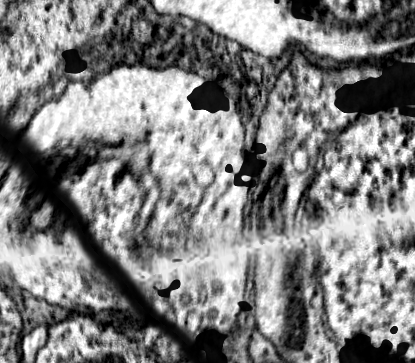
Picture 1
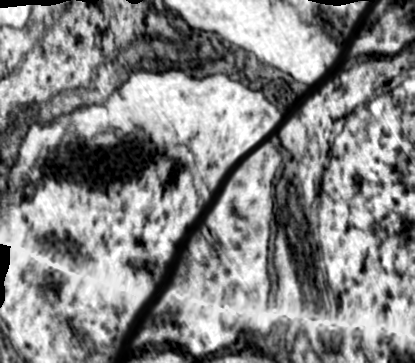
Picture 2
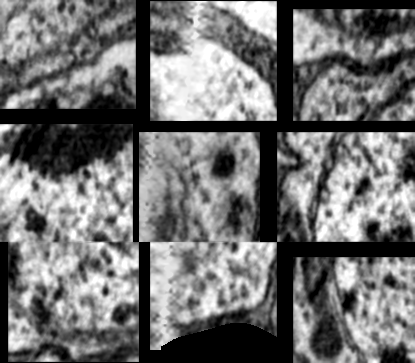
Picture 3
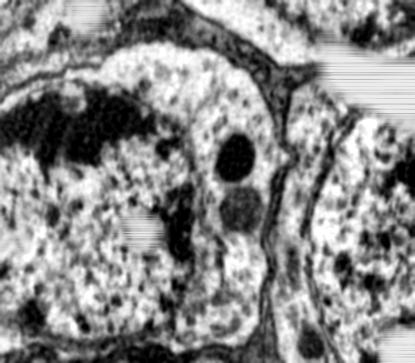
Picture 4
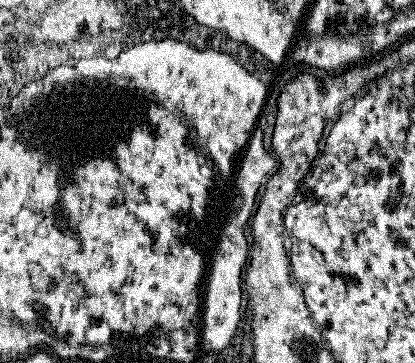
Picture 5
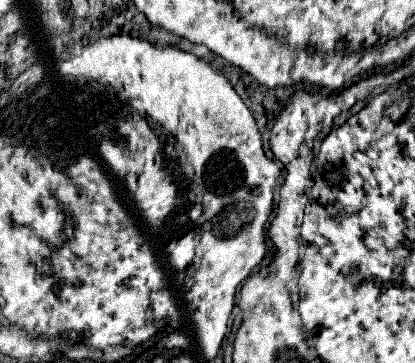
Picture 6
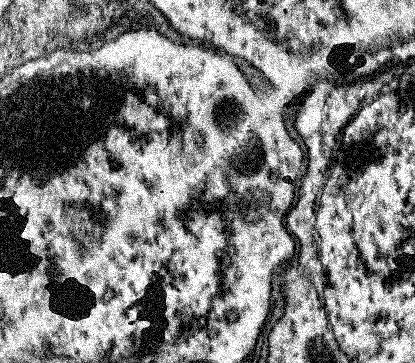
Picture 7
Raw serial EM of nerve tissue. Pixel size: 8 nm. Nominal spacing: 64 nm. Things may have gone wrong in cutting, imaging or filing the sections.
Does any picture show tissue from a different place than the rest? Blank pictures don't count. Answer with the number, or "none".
none

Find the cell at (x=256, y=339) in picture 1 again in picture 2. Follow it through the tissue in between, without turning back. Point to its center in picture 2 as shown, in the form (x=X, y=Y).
(x=305, y=359)

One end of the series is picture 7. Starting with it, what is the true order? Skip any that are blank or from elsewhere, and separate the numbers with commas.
7, 6, 5, 4, 3, 2, 1

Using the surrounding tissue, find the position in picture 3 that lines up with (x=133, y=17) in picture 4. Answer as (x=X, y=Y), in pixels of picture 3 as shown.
(x=127, y=9)

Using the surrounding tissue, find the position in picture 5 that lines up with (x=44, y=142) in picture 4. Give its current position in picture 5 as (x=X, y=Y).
(x=62, y=143)

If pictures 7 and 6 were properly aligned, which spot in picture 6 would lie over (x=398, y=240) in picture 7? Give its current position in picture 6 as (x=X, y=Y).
(x=392, y=247)

